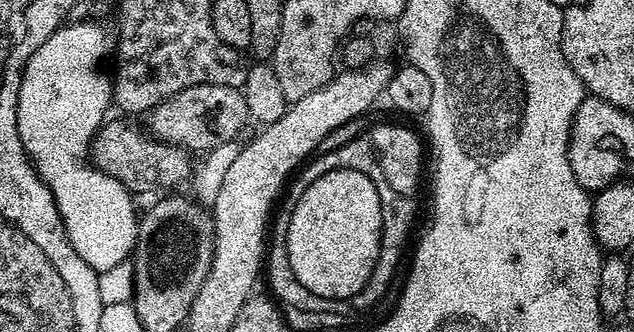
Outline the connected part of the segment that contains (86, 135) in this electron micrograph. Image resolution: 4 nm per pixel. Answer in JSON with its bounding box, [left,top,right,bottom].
[17,22,139,273]

